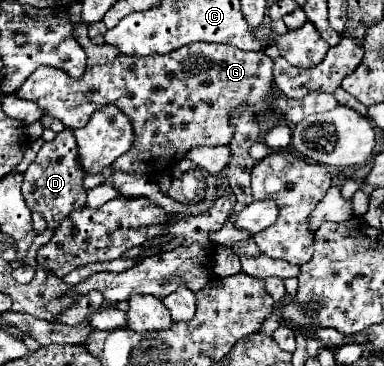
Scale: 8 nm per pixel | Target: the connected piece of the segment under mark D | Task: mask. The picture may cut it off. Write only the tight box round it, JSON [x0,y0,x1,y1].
[22,129,86,229]

